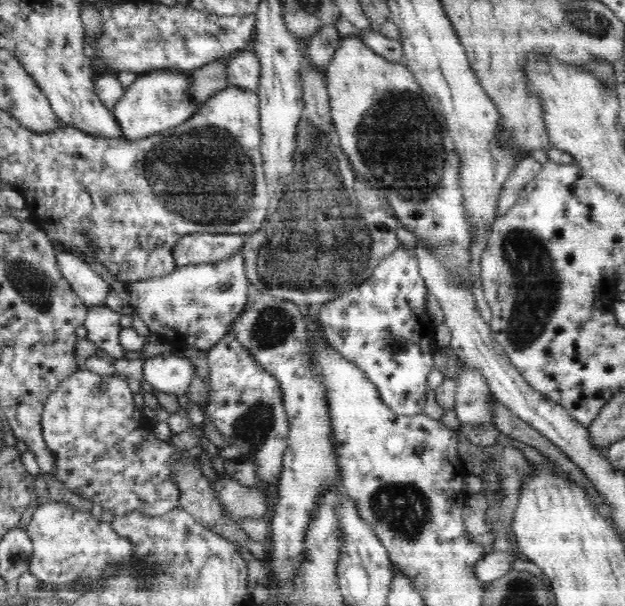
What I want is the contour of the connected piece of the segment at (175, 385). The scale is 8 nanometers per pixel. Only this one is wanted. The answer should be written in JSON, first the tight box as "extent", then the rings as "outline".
{"extent":[143,354,195,397],"outline":[[[164,354],[146,358],[143,366],[143,383],[156,393],[171,393],[175,397],[185,394],[191,379],[195,377],[195,369],[187,357]]]}

